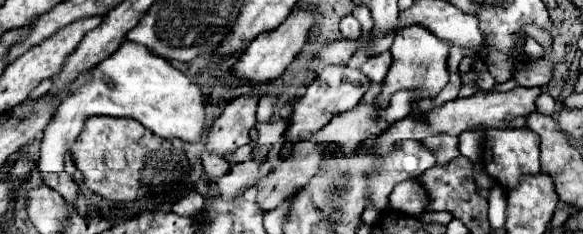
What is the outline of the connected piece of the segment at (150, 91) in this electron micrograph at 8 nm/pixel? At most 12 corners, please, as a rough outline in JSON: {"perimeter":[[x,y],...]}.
{"perimeter":[[123,42],[59,106],[39,172],[63,172],[91,116],[165,140],[209,132],[199,86]]}

